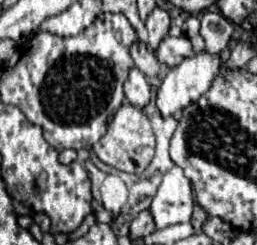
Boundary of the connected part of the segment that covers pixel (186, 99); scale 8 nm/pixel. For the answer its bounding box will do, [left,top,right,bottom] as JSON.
[156,51,220,117]

